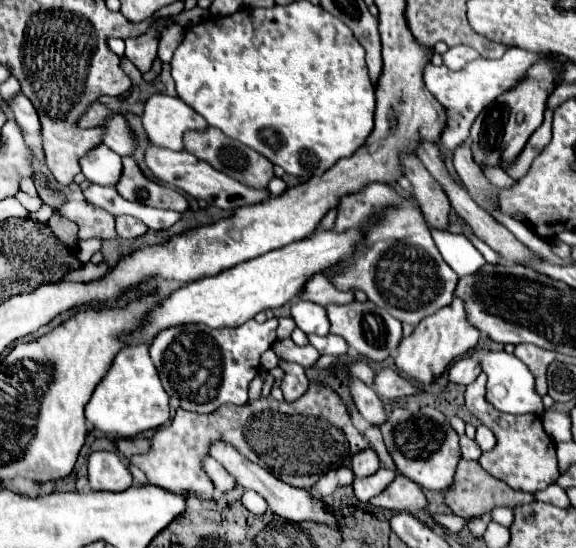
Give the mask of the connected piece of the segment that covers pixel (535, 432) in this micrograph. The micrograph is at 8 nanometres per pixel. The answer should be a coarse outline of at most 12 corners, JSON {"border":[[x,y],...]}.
{"border":[[486,376],[466,388],[468,410],[498,438],[480,466],[520,492],[560,476],[538,414],[504,414]]}

